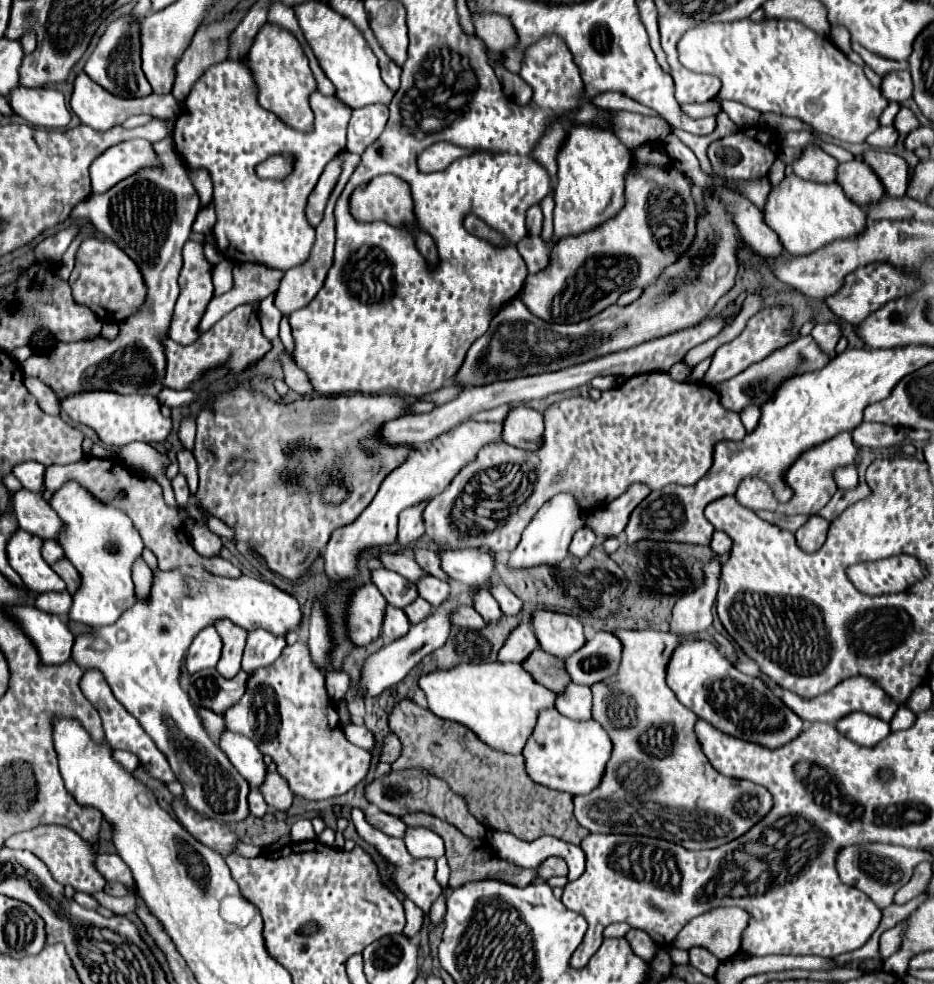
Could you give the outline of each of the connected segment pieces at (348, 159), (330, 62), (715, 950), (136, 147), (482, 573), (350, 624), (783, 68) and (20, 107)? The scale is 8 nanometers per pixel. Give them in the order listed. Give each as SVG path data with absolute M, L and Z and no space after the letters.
M347 151L341 159L343 159L343 163L341 163L341 175L337 177L337 183L335 183L335 187L333 187L333 191L331 191L331 195L329 195L327 205L325 205L325 211L323 211L323 219L321 219L321 223L317 225L315 247L313 247L313 251L309 253L309 261L303 263L303 265L299 265L299 267L289 269L289 271L283 275L281 285L279 285L277 293L275 293L275 307L279 307L281 313L293 313L293 311L297 311L297 309L309 305L311 299L319 293L319 287L323 285L325 275L327 275L327 271L329 271L329 267L331 267L331 263L333 263L333 247L335 247L335 203L337 197L339 197L339 193L343 191L345 183L349 181L351 173L353 173L355 167L357 167L357 163L359 163L359 155Z
M305 1L293 7L295 17L299 21L299 27L313 49L321 69L329 77L329 81L335 85L335 97L349 105L351 109L365 107L369 103L389 103L393 97L393 91L383 83L379 63L371 47L367 45L361 31L343 15L333 11L327 3L321 1Z
M717 907L709 913L691 919L673 939L675 949L689 951L691 947L705 947L719 961L737 955L741 931L747 927L747 913L739 907Z
M129 139L109 147L91 163L93 193L109 191L121 179L139 171L143 165L157 165L157 157L149 141Z
M485 549L441 551L439 559L447 577L467 587L485 585L493 577L493 555Z
M365 583L355 587L347 599L347 639L353 645L369 645L379 637L381 631L381 615L385 613L385 597L373 587L373 583Z
M751 19L737 23L703 23L683 35L679 43L679 59L691 71L717 75L723 83L717 95L719 99L739 101L759 113L797 117L811 125L817 133L825 133L839 141L863 143L869 133L879 129L877 117L889 103L881 91L869 83L863 67L851 63L829 37L817 35L807 25L791 19L763 19L761 23Z
M17 87L9 95L9 103L17 115L21 115L23 119L37 127L59 129L67 127L71 121L71 113L65 105L63 93L53 87L41 89Z

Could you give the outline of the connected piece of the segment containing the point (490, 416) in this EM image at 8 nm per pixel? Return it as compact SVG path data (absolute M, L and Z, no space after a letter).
M503 405L503 407L491 409L491 411L483 411L483 413L477 413L477 415L469 417L469 419L475 419L475 421L491 421L491 423L497 423L497 421L503 421L507 413L509 413L509 405Z

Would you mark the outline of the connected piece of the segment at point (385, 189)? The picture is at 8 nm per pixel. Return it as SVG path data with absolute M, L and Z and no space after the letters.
M379 175L349 197L349 213L359 223L387 221L413 225L409 185L395 175Z

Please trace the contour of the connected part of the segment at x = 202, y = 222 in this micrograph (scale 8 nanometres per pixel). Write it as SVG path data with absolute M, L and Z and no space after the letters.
M211 203L209 207L205 207L197 213L197 219L193 223L193 231L209 235L213 231L213 225L215 225L215 209L213 209L213 203Z

